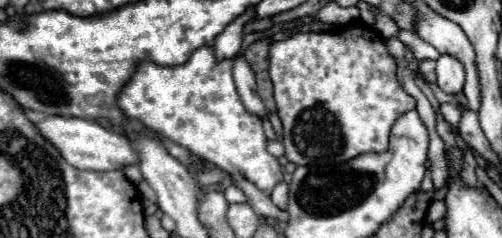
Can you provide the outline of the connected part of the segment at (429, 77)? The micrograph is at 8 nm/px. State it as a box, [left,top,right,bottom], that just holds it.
[419,59,436,83]

